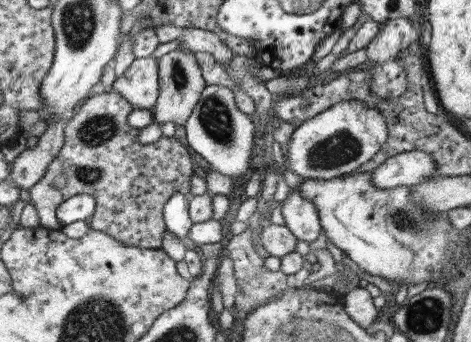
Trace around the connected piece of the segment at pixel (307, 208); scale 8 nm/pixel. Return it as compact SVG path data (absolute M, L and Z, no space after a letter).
M297 189L282 205L286 227L297 239L308 244L313 243L322 231L317 209L310 202L302 199Z

